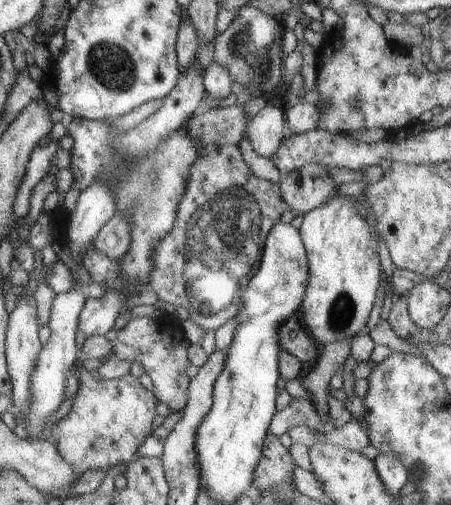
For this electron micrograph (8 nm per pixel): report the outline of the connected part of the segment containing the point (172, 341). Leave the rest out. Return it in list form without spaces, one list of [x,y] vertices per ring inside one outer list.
[[[167,314],[156,318],[135,317],[118,331],[113,328],[107,330],[104,336],[112,347],[110,357],[129,363],[139,363],[143,367],[153,383],[152,392],[156,401],[167,405],[172,412],[179,412],[185,407],[190,382],[186,374],[189,360],[185,352],[191,343],[185,338],[178,321]]]

